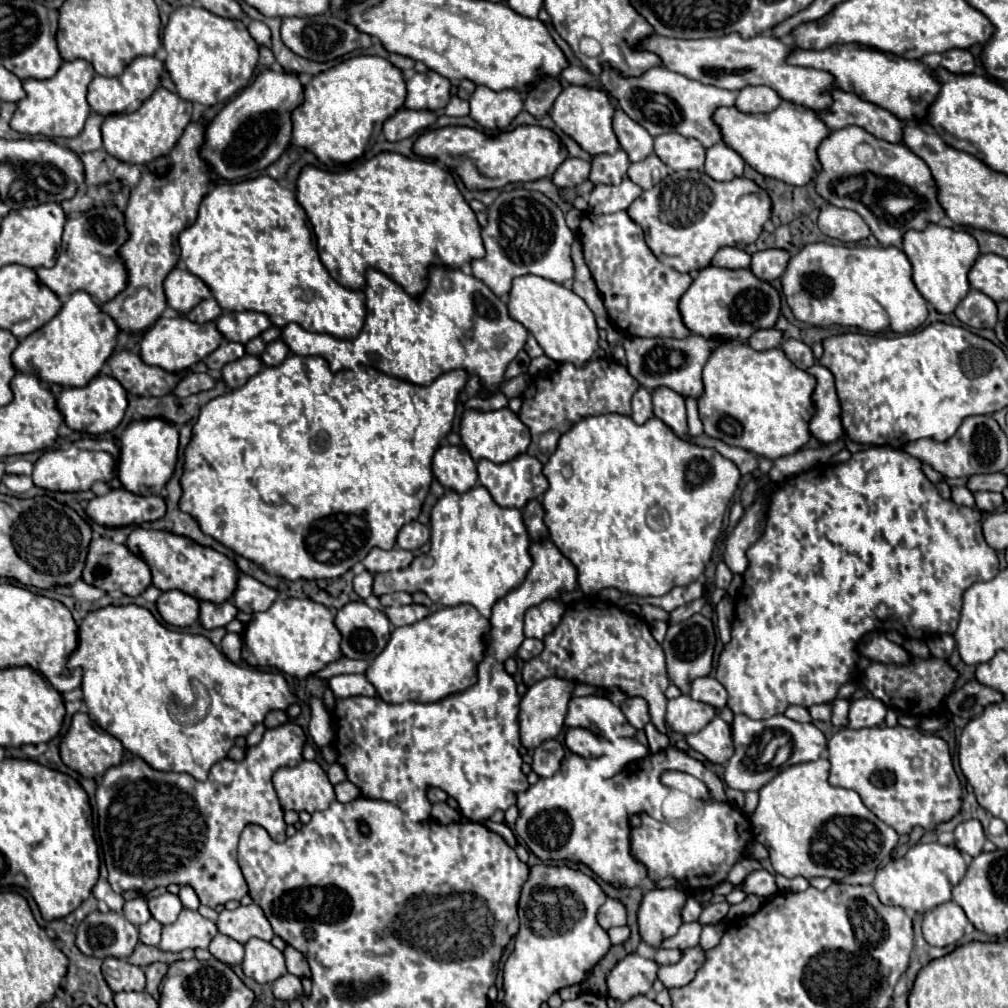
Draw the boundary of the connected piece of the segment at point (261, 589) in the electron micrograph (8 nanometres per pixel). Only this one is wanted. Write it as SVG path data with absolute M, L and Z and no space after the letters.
M241 574L239 582L237 582L237 590L233 594L233 604L241 610L241 612L263 612L267 608L271 608L271 604L277 600L279 592L259 580L255 580L253 576Z

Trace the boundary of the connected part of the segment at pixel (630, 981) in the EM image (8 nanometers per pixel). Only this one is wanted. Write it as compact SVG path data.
M629 954L629 956L625 956L623 960L619 960L617 962L617 966L609 972L609 976L607 976L607 994L611 996L611 998L615 998L615 1000L619 1000L619 1002L627 1002L627 1000L631 1000L631 998L635 998L635 996L639 996L639 994L643 994L643 996L647 996L649 992L651 992L651 988L653 988L653 982L657 980L657 962L653 962L653 960L645 960L645 958L641 958L639 954Z

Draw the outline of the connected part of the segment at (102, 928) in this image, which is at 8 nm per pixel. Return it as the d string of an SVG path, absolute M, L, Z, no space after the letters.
M93 912L77 928L77 948L87 956L129 958L139 942L139 930L117 912Z

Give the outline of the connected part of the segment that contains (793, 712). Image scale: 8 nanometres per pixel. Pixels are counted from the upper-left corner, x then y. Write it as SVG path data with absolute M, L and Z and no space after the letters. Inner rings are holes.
M789 706L785 710L785 716L791 718L791 720L797 720L797 722L811 722L813 720L811 714L809 714L809 710L803 708L803 706Z

